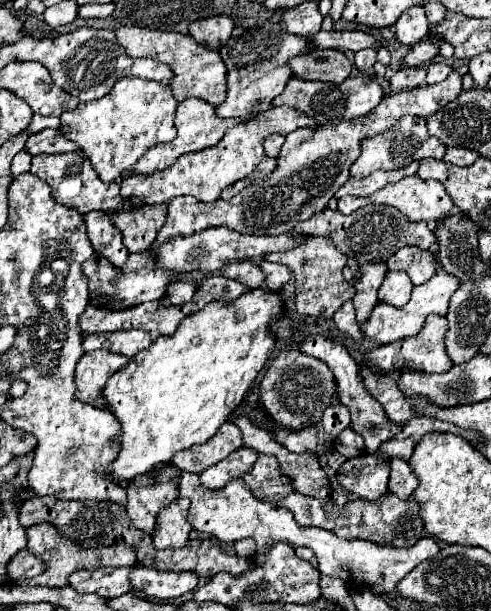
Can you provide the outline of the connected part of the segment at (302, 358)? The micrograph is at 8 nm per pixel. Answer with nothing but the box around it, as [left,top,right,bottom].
[259,351,335,431]

